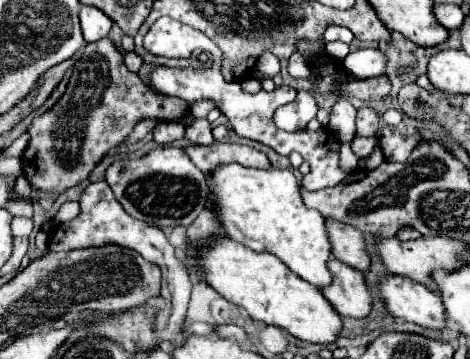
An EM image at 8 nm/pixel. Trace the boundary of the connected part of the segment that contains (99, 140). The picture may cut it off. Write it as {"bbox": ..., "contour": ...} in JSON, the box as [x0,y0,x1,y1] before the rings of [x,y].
{"bbox":[23,38,189,192],"contour":[[[101,38],[99,42],[87,44],[81,58],[73,66],[73,76],[69,80],[65,96],[49,110],[47,114],[33,120],[29,134],[31,142],[23,154],[23,172],[31,182],[33,190],[47,190],[47,192],[63,192],[71,186],[83,182],[91,170],[99,164],[99,160],[115,146],[119,146],[127,134],[133,130],[135,122],[141,118],[157,118],[157,120],[179,120],[189,110],[189,104],[171,98],[171,96],[155,96],[147,86],[143,86],[141,78],[127,70],[123,64],[123,54],[119,52],[117,44],[111,38]]]}

